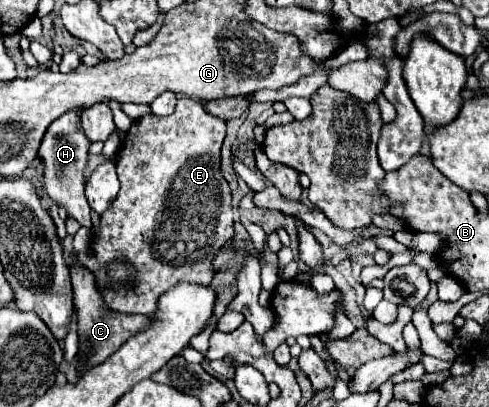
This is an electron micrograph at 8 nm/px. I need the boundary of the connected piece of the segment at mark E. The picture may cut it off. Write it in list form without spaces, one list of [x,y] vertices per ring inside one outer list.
[[[180,97],[176,111],[168,117],[148,115],[134,121],[126,141],[120,145],[116,171],[122,183],[118,197],[108,211],[100,217],[100,233],[94,247],[94,255],[100,263],[112,263],[110,277],[120,281],[128,275],[122,265],[114,265],[116,259],[126,259],[136,269],[138,285],[134,289],[110,289],[104,291],[104,303],[112,311],[154,315],[160,293],[166,293],[178,283],[210,285],[214,271],[212,259],[220,247],[234,235],[232,227],[232,195],[226,179],[220,173],[220,147],[226,137],[226,121],[206,111],[206,101],[194,101],[194,97]]]

